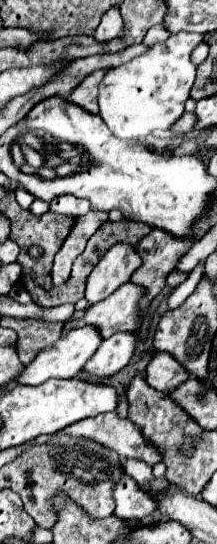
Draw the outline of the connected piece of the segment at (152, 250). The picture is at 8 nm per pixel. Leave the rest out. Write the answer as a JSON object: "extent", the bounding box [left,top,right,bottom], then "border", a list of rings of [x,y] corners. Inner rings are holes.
{"extent":[130,229,196,311],"border":[[[152,229],[144,241],[138,243],[136,251],[142,257],[142,265],[130,277],[130,283],[148,289],[148,297],[144,297],[144,311],[150,307],[152,299],[166,285],[168,273],[174,269],[178,259],[194,245],[196,241],[174,239],[160,229]]]}

